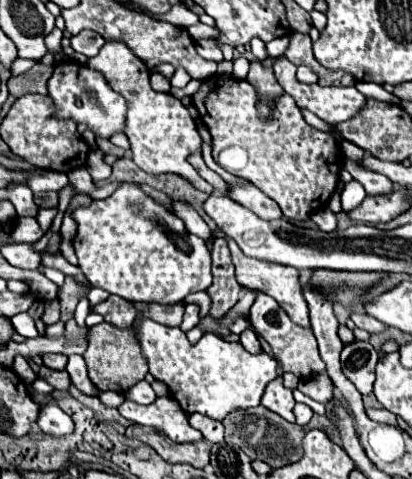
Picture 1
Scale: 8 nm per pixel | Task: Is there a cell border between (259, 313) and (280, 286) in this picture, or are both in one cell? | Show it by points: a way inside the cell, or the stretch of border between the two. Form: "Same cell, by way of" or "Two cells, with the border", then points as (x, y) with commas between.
Two cells, with the border (251, 290), (265, 292), (278, 302), (295, 325), (301, 326), (303, 329), (311, 329)

